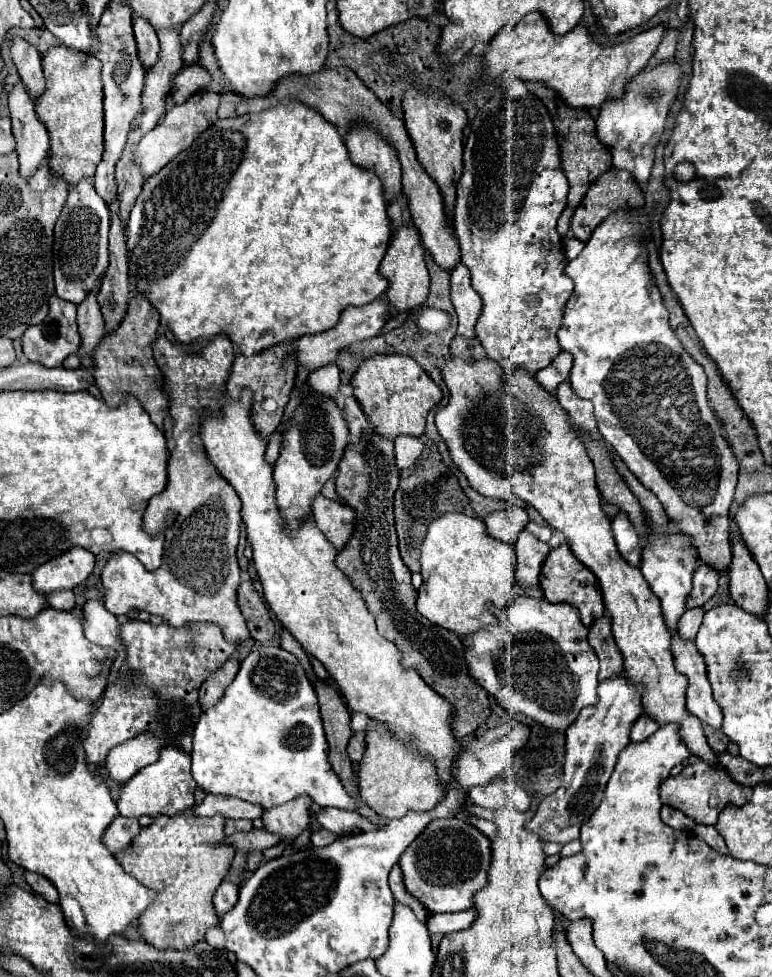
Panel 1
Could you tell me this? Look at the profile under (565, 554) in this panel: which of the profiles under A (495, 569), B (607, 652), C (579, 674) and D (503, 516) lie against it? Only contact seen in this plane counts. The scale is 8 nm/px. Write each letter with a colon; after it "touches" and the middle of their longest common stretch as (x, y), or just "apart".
A: apart
B: touches (594, 621)
C: touches (570, 605)
D: apart

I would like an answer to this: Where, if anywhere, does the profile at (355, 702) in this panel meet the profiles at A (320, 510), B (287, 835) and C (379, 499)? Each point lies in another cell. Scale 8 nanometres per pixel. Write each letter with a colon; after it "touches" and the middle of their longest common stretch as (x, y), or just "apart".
A: touches (323, 534)
B: apart
C: touches (397, 647)

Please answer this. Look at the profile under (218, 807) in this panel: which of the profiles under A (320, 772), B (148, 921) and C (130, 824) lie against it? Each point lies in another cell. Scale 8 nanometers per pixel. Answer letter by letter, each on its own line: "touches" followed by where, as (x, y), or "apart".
A: touches (237, 797)
B: touches (207, 817)
C: apart

